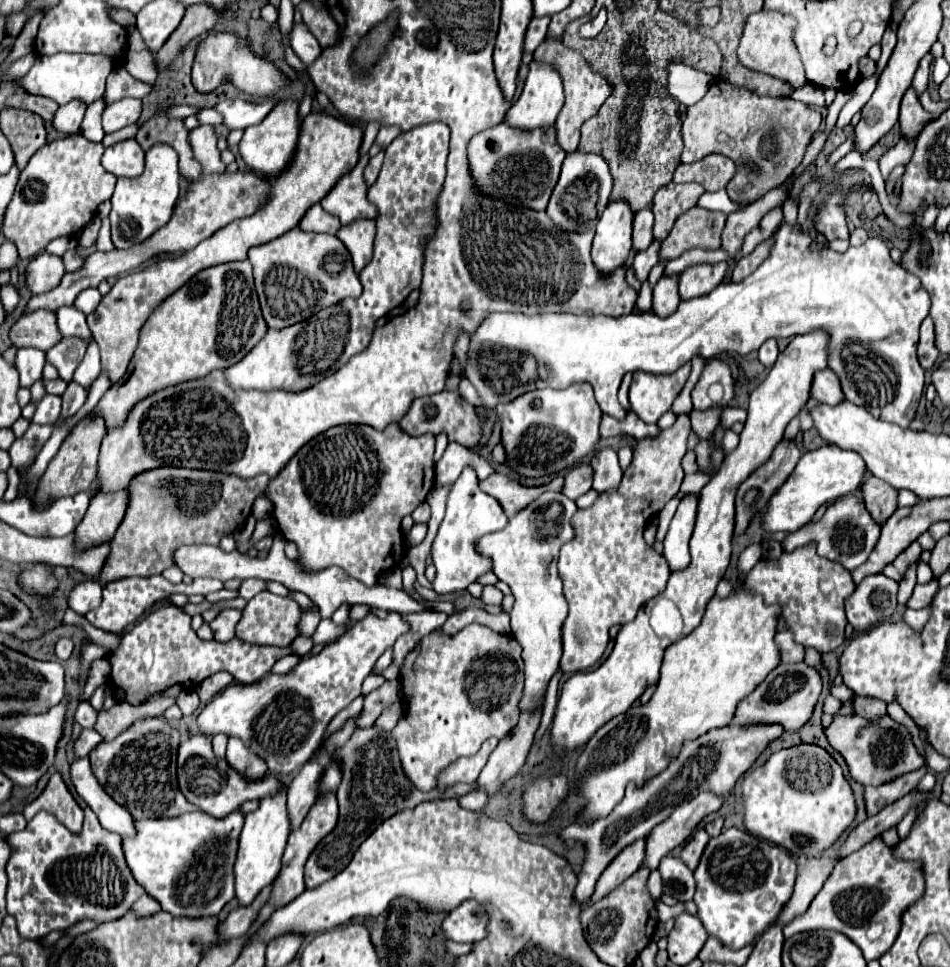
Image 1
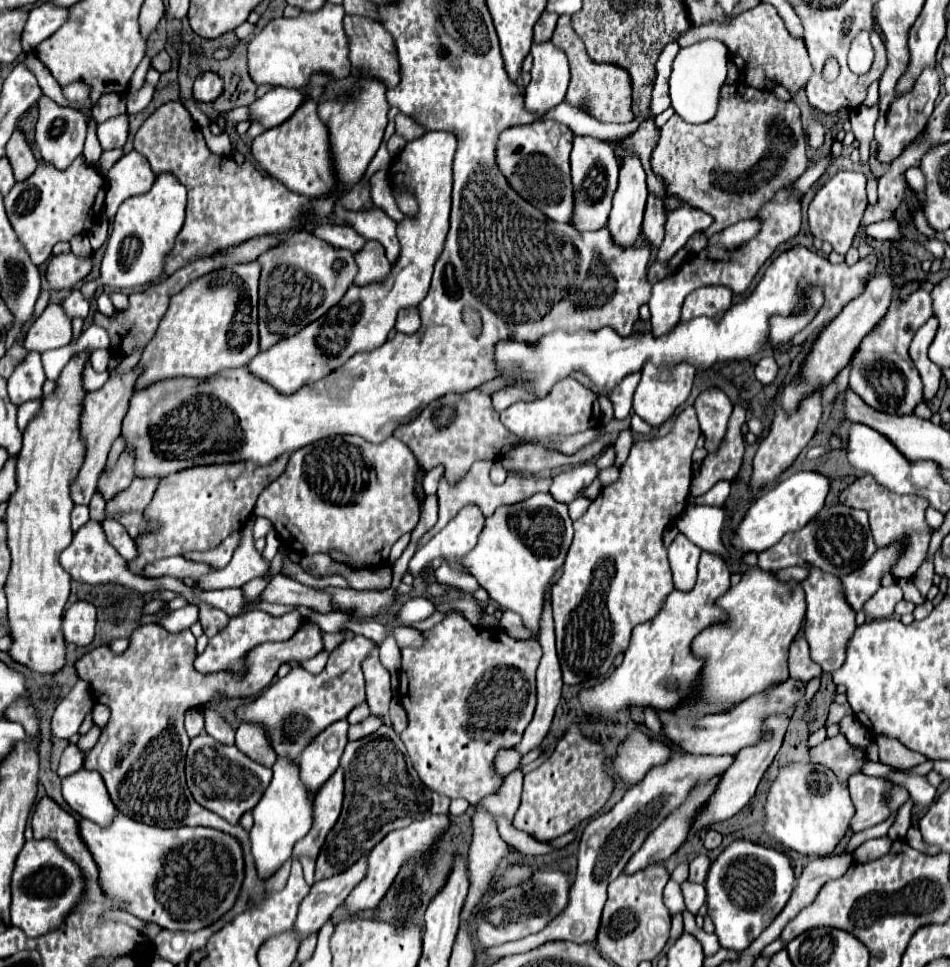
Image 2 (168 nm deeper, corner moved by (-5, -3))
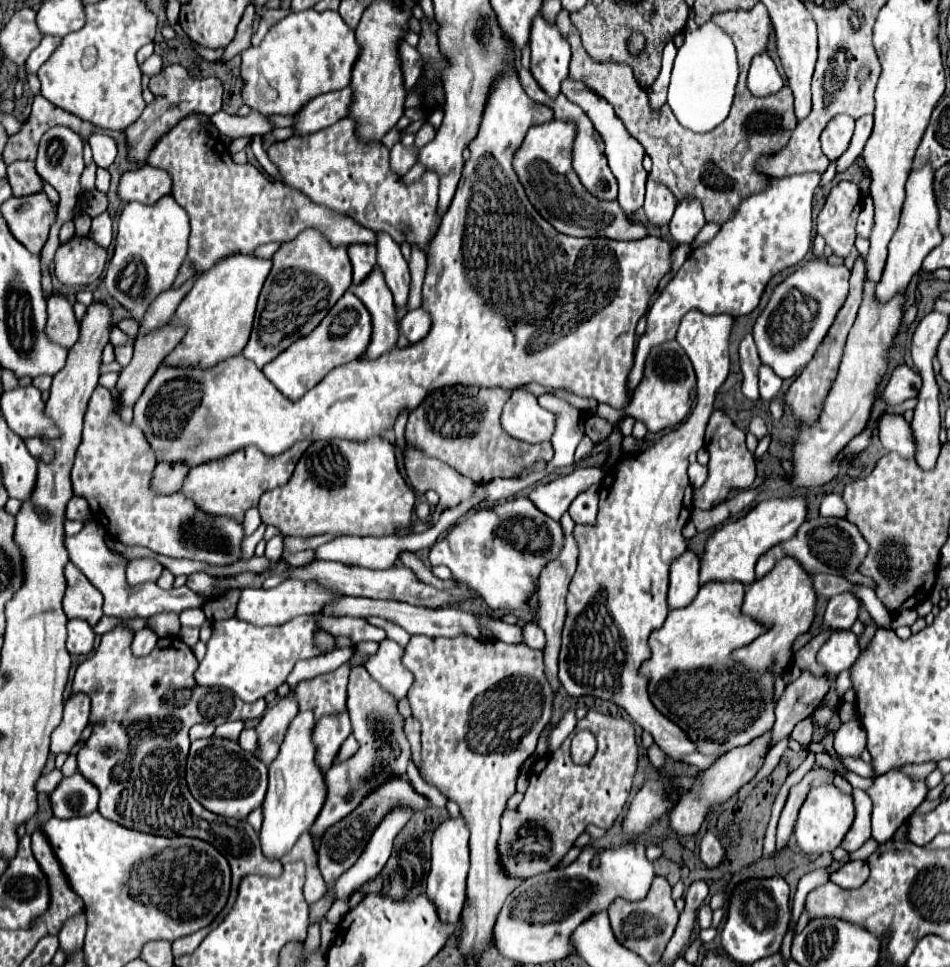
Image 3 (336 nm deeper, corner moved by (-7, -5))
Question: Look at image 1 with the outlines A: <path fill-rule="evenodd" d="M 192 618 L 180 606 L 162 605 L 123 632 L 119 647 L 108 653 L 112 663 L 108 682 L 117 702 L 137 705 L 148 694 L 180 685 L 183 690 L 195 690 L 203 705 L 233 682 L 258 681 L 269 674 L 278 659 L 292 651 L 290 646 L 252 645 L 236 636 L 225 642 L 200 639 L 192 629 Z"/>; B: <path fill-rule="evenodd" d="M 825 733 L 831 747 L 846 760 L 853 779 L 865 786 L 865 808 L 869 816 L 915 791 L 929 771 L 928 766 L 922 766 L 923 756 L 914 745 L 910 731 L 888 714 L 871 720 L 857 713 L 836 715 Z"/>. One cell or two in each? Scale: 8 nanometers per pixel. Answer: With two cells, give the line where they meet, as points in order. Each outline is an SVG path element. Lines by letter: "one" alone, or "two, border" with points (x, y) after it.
A: two, border (235, 681), (225, 670), (218, 670), (210, 674), (194, 689)
B: two, border (923, 766), (876, 786), (865, 786)

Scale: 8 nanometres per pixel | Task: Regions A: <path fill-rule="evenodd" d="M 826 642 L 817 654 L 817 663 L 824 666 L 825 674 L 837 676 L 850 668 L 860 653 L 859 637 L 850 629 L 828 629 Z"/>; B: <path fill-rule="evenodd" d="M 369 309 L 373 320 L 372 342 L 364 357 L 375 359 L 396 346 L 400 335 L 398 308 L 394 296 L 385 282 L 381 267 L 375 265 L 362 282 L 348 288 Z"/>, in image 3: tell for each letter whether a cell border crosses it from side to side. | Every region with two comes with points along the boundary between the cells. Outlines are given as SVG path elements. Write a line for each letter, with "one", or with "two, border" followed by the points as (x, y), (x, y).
A: one
B: one

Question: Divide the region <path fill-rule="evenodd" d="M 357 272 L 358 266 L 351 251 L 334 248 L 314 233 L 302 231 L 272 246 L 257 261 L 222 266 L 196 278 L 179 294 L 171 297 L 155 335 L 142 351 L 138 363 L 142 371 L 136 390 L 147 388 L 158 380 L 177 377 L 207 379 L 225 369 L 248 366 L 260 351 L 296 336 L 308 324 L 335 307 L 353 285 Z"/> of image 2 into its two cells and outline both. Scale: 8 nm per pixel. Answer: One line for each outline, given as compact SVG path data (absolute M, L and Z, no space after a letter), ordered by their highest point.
M297 232L257 258L262 270L258 283L259 350L296 336L342 300L353 285L358 266L351 251L334 248L314 233Z
M259 261L222 266L203 277L196 278L173 295L167 312L150 342L142 351L138 365L142 369L136 382L136 390L147 388L150 384L177 377L207 379L225 369L248 366L259 355L258 331L258 283L261 274Z

